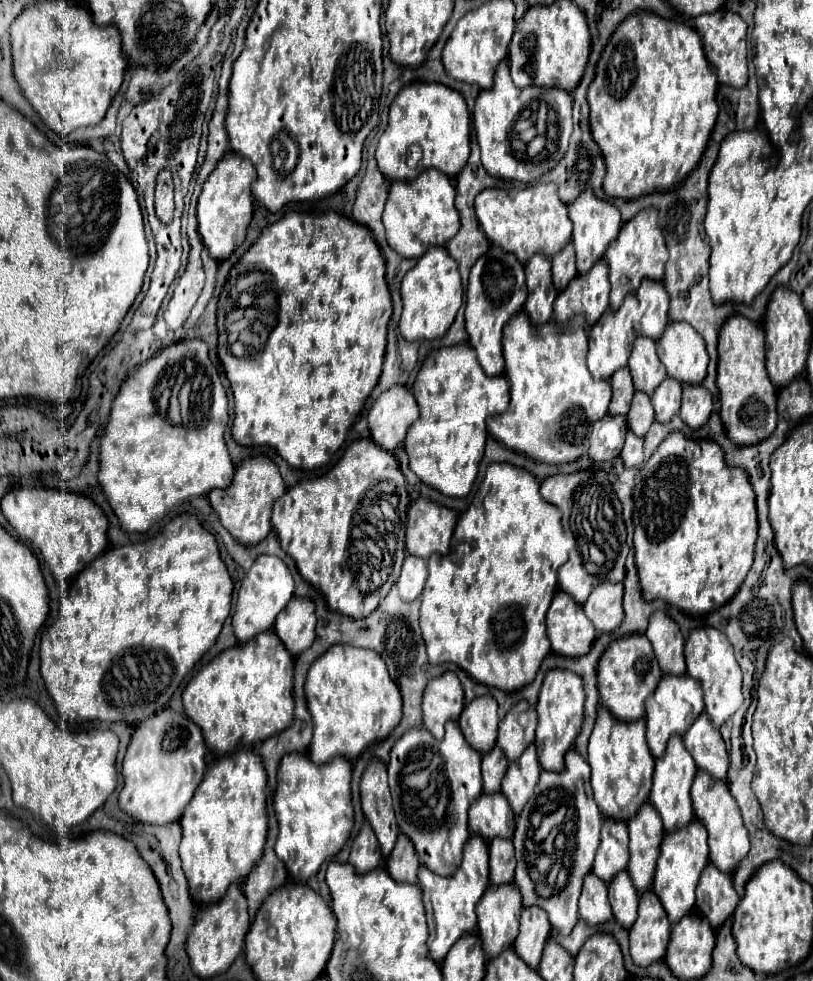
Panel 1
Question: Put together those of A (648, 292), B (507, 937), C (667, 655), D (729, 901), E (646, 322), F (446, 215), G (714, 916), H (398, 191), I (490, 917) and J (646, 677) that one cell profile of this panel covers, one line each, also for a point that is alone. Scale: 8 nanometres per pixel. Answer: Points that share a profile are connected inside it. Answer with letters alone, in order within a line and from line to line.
A E
B I
C
D G
F H
J

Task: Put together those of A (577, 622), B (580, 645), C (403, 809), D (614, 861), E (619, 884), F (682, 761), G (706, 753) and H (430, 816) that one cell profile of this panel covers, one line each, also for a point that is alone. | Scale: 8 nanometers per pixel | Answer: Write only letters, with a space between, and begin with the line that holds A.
A B
C H
D
E
F
G

